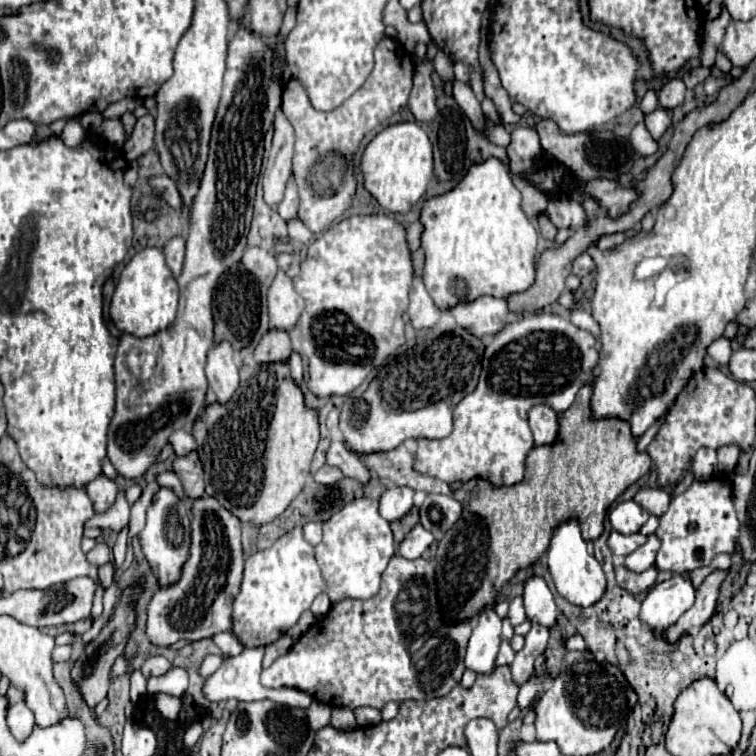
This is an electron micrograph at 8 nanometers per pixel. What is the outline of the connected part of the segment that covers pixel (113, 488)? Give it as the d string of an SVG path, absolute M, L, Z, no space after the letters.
M99 476L97 480L87 484L85 492L87 492L89 500L93 502L93 510L97 514L101 514L109 506L113 506L113 502L117 498L117 484L113 480L109 480L107 476Z

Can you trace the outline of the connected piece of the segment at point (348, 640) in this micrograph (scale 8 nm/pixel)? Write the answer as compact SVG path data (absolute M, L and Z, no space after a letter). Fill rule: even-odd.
M395 554L383 572L379 594L369 600L341 600L333 604L331 610L317 620L285 656L277 658L267 670L263 670L261 682L267 688L297 688L331 708L349 710L359 706L383 708L391 700L405 702L439 698L449 694L451 688L461 682L471 628L471 620L457 626L447 626L441 620L435 594L435 568L427 560L407 560Z

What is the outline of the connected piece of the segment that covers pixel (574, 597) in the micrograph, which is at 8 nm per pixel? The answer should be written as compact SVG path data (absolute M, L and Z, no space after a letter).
M567 520L565 524L557 526L557 530L551 538L547 560L549 560L549 572L553 576L553 584L559 592L559 596L563 596L567 602L587 608L603 598L605 588L607 588L605 572L599 566L599 562L595 560L595 556L591 556L587 542L581 538L581 528L579 528L577 520Z

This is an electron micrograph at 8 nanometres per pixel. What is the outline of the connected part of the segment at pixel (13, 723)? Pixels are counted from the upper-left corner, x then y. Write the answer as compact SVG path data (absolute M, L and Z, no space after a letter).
M17 702L7 710L7 726L19 742L23 742L31 734L33 712L29 712L29 708L25 708L25 702Z

